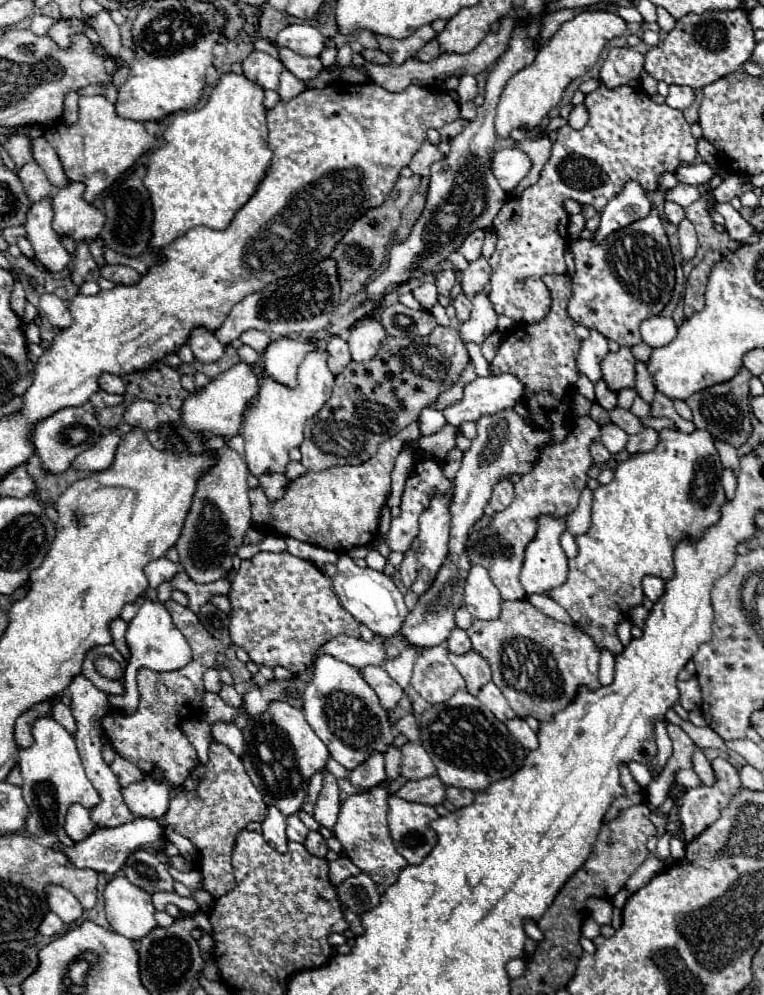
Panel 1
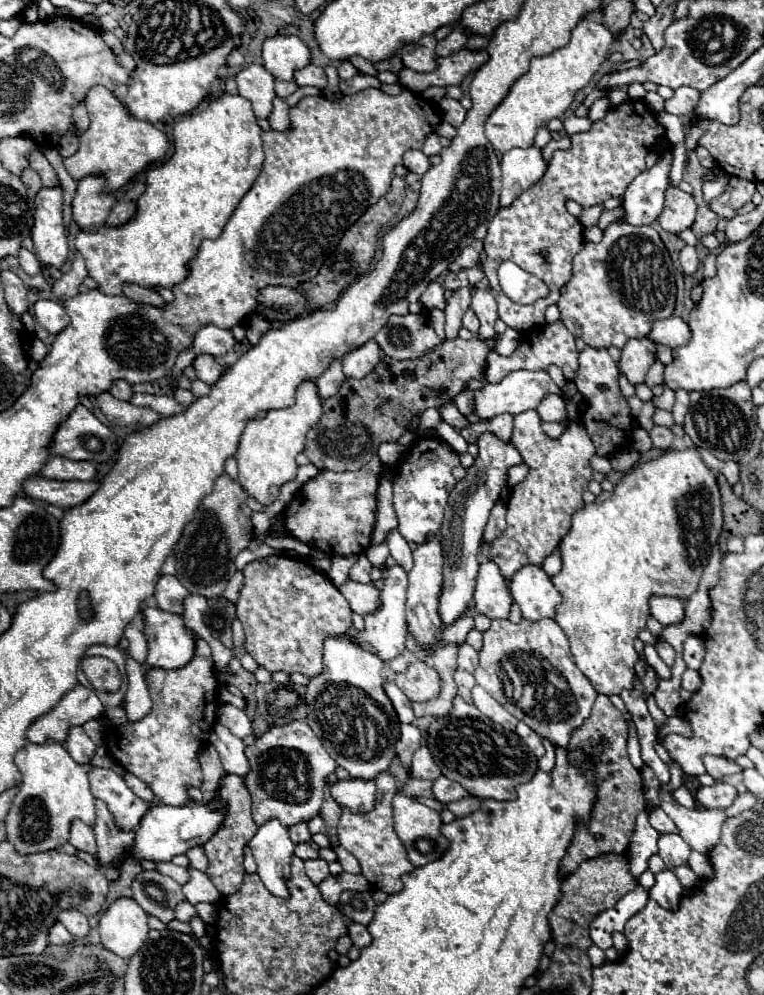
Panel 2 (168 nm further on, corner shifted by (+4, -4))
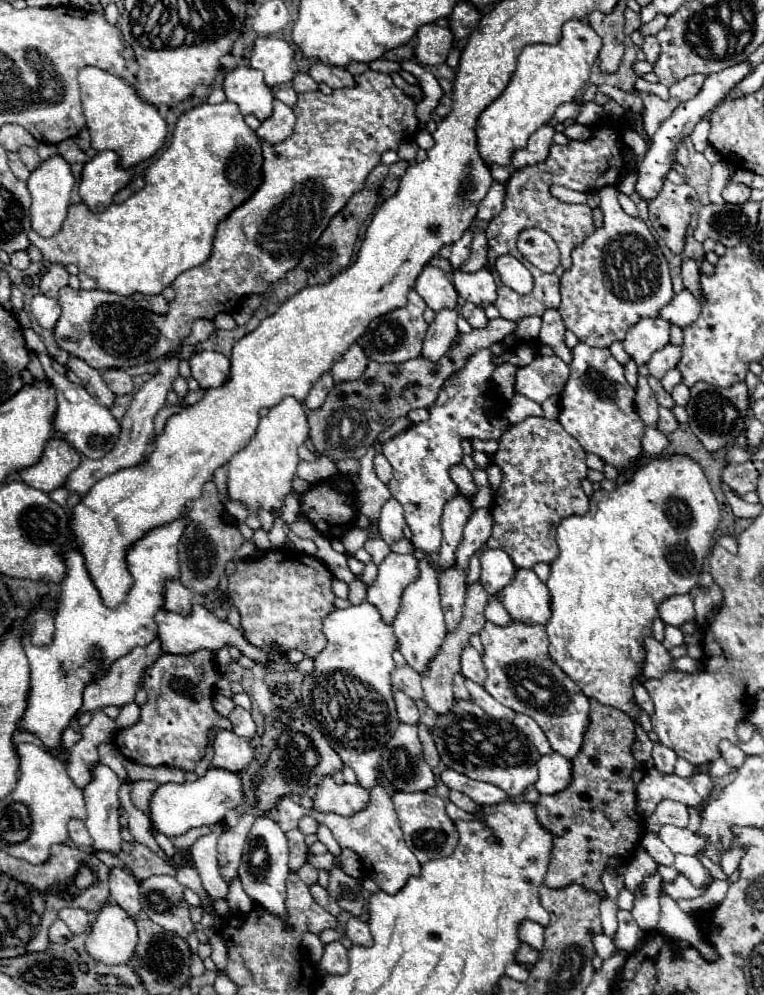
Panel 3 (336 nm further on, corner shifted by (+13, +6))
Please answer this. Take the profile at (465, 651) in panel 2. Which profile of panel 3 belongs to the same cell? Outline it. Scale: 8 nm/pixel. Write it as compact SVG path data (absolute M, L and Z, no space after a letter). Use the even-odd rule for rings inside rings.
M463 647L461 653L461 675L475 681L475 683L483 683L485 681L485 667L481 661L481 655L471 647Z

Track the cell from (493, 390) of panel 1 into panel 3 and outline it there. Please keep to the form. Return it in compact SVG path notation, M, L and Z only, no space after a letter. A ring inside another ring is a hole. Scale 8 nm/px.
M555 355L537 359L525 367L517 369L515 391L537 403L543 403L551 395L561 395L569 377L569 367Z

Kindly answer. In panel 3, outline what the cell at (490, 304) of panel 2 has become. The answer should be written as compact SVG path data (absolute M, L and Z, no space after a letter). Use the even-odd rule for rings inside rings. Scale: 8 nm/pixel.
M481 269L477 273L455 273L455 289L465 299L475 303L477 307L487 307L497 299L497 287L491 271Z

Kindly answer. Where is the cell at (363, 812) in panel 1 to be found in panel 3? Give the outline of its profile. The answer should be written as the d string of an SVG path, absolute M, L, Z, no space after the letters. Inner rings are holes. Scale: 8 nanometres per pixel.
M375 785L371 789L369 805L363 811L351 815L351 817L343 817L343 815L337 815L337 813L321 813L321 811L311 811L311 815L319 823L323 823L331 829L333 837L337 839L337 843L341 847L349 847L361 857L367 877L373 879L379 885L381 891L397 893L407 883L409 875L419 875L421 865L403 841L401 827L397 823L397 813L393 809L391 795L385 791L385 787Z

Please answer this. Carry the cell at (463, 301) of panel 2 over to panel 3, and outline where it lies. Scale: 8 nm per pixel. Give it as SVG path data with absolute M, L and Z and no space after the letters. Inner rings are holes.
M441 309L435 313L435 321L429 325L425 343L423 343L423 355L429 361L441 359L449 351L449 347L457 339L457 309Z

